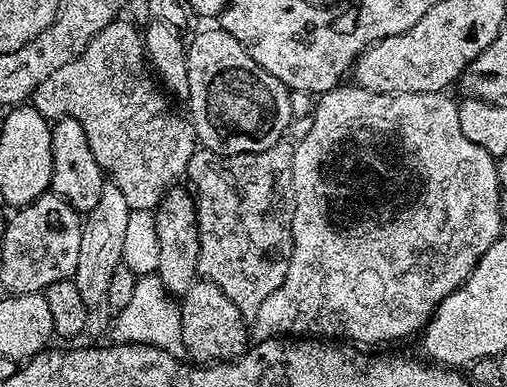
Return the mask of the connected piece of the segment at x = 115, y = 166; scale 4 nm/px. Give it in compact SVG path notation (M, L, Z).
M116 18L112 24L105 26L105 30L101 30L101 34L97 34L93 38L93 42L89 42L89 46L85 46L82 54L77 58L73 58L73 62L65 62L65 66L61 66L61 70L53 70L53 74L49 74L49 78L45 78L45 82L41 82L41 86L37 86L37 90L31 95L30 103L49 122L62 120L64 116L72 116L74 120L81 122L81 130L85 130L85 138L89 138L89 150L93 150L93 158L97 158L97 162L109 177L110 183L115 184L117 190L121 190L121 194L125 194L125 202L129 202L132 210L149 212L159 207L159 203L163 201L163 195L169 189L176 187L178 180L175 179L178 176L182 177L186 173L189 158L195 153L197 147L197 137L194 128L191 126L190 119L184 113L182 116L181 113L174 112L171 109L170 102L166 100L168 97L165 95L164 89L157 83L156 77L149 67L147 49L143 47L144 33L140 29L138 32L129 21L123 19Z

